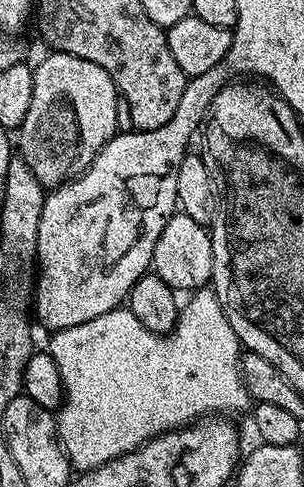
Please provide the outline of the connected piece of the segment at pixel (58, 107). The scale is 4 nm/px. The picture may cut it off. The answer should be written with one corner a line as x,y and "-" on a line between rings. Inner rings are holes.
58,52
48,55
34,67
33,100
17,131
17,154
29,164
29,168
33,168
33,176
37,176
43,187
54,188
85,173
103,146
116,135
119,114
121,118
121,99
109,75
88,58

